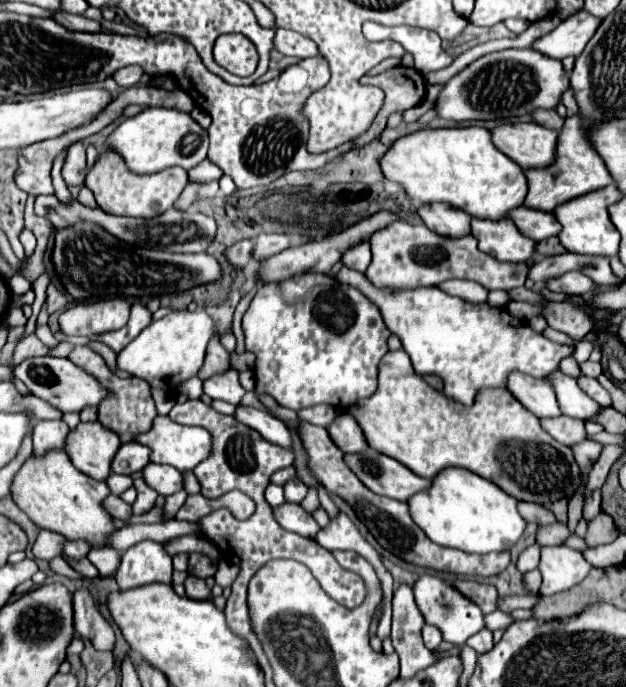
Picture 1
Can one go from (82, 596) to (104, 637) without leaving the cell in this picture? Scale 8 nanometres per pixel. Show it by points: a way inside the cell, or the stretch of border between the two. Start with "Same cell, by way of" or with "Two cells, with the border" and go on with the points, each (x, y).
Same cell, by way of (88, 601)

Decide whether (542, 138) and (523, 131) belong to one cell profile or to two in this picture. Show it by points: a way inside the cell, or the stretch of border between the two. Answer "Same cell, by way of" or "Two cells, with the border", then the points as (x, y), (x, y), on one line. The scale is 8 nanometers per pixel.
Same cell, by way of (541, 135)

